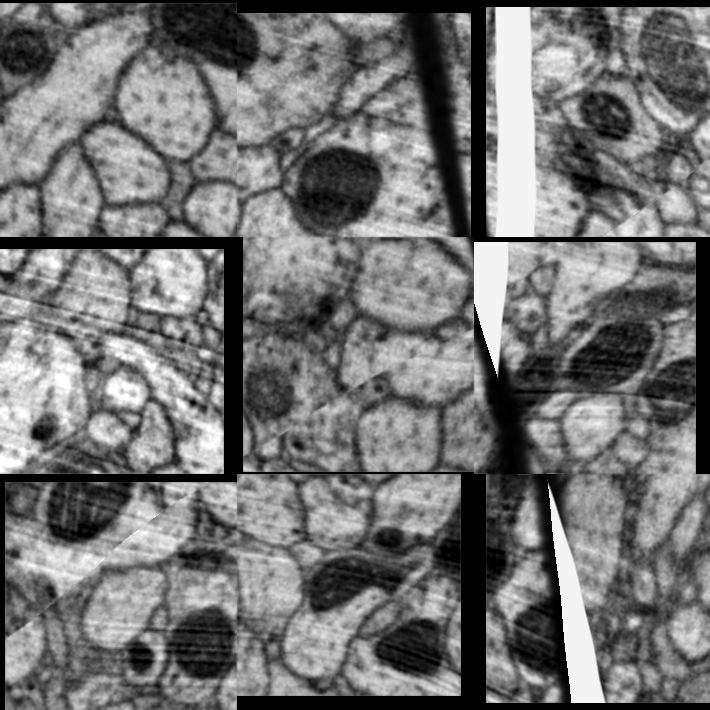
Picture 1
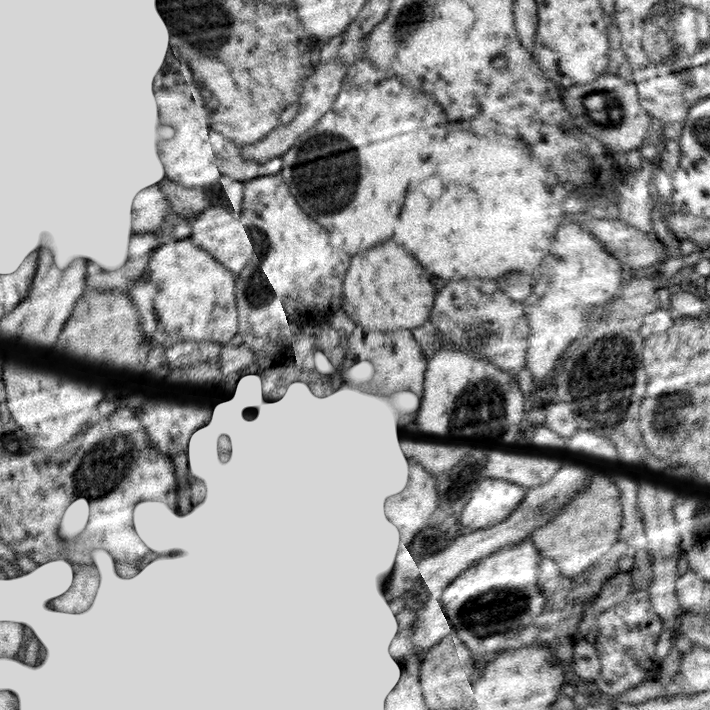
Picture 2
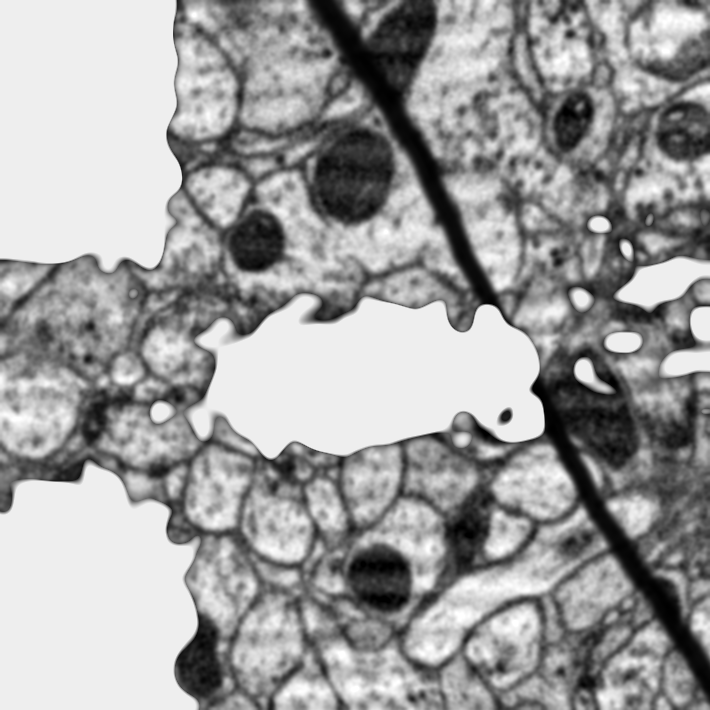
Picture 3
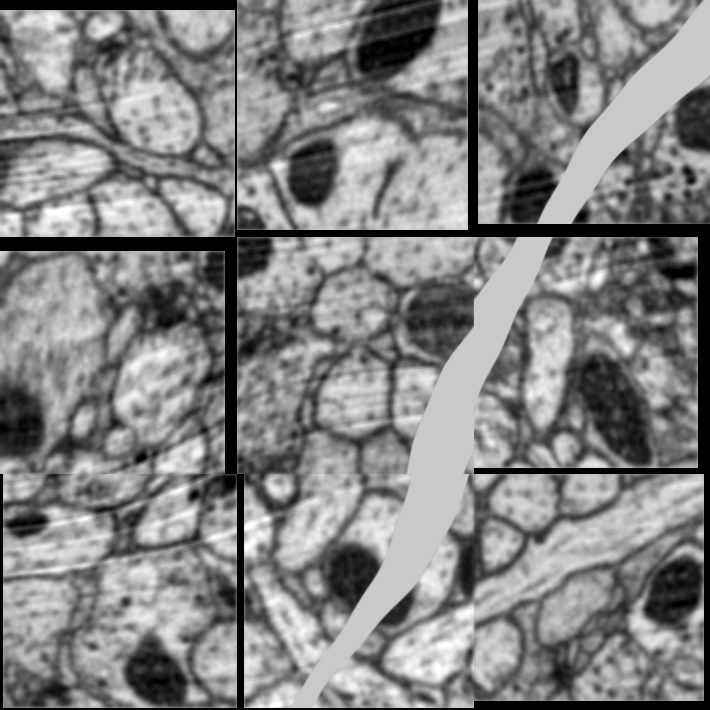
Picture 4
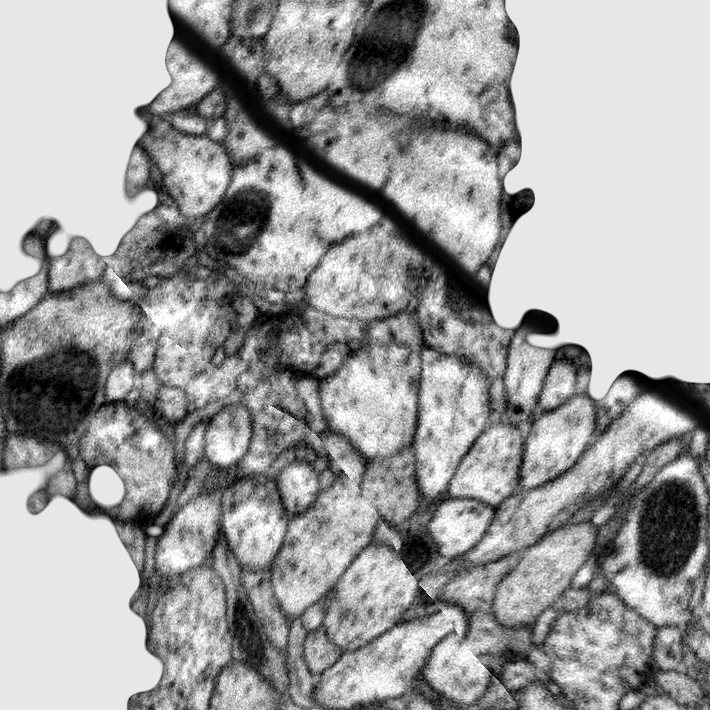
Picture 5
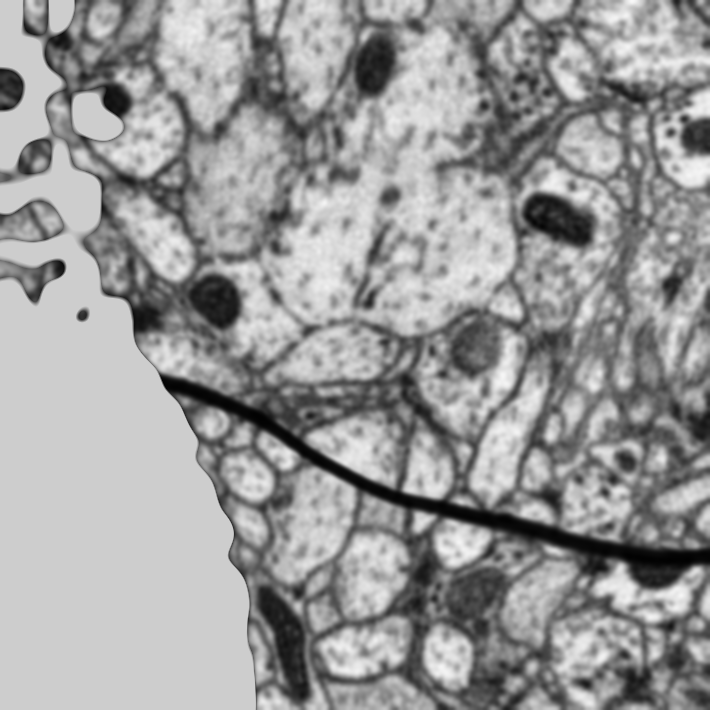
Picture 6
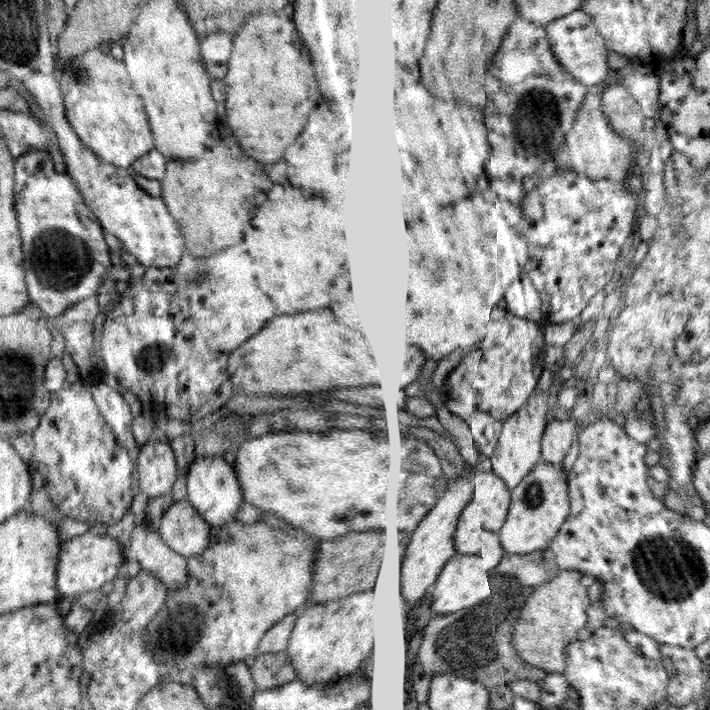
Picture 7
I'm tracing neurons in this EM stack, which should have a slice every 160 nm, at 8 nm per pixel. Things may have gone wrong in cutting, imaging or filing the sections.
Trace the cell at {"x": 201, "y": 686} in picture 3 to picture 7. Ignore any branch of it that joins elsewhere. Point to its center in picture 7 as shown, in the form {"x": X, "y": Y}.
{"x": 121, "y": 670}

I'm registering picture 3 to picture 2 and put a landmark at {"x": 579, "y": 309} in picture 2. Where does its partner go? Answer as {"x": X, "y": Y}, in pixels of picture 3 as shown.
{"x": 552, "y": 321}

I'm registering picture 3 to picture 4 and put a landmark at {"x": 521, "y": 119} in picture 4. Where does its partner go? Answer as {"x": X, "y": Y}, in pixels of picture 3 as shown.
{"x": 510, "y": 179}

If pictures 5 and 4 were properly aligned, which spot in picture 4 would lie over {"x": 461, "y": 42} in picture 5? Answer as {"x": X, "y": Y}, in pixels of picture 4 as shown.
{"x": 455, "y": 40}

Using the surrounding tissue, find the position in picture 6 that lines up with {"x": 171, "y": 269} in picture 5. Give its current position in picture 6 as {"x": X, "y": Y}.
{"x": 154, "y": 318}

